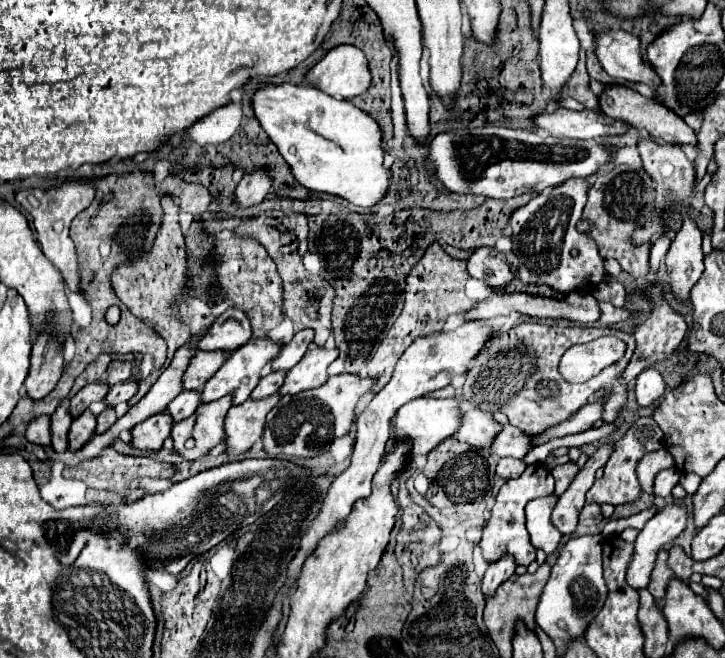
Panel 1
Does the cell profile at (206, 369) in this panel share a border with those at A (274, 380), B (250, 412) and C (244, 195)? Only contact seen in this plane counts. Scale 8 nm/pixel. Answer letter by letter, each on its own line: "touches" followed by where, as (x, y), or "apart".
A: apart
B: apart
C: apart

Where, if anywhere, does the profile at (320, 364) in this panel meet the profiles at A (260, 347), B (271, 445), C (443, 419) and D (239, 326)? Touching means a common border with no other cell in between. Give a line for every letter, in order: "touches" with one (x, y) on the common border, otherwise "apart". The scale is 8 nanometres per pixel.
A: apart
B: touches (307, 389)
C: apart
D: apart

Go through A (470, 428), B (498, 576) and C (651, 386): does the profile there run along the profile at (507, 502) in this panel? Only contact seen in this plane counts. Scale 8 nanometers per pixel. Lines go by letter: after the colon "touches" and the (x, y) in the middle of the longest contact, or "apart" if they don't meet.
A: apart
B: touches (503, 557)
C: apart

